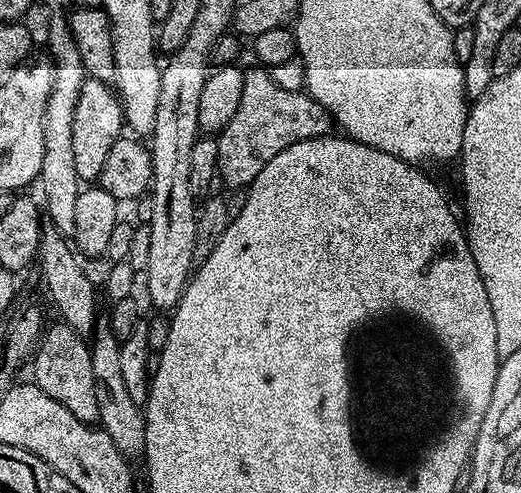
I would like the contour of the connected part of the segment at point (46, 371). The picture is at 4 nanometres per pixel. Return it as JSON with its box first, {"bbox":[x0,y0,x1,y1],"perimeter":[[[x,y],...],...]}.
{"bbox":[33,323,99,423],"perimeter":[[[62,323],[48,324],[33,354],[33,362],[35,361],[33,384],[41,391],[45,391],[49,399],[57,399],[57,403],[61,403],[61,407],[67,408],[71,414],[77,415],[77,419],[95,423],[98,422],[99,415],[90,353],[90,344],[76,329]]]}

